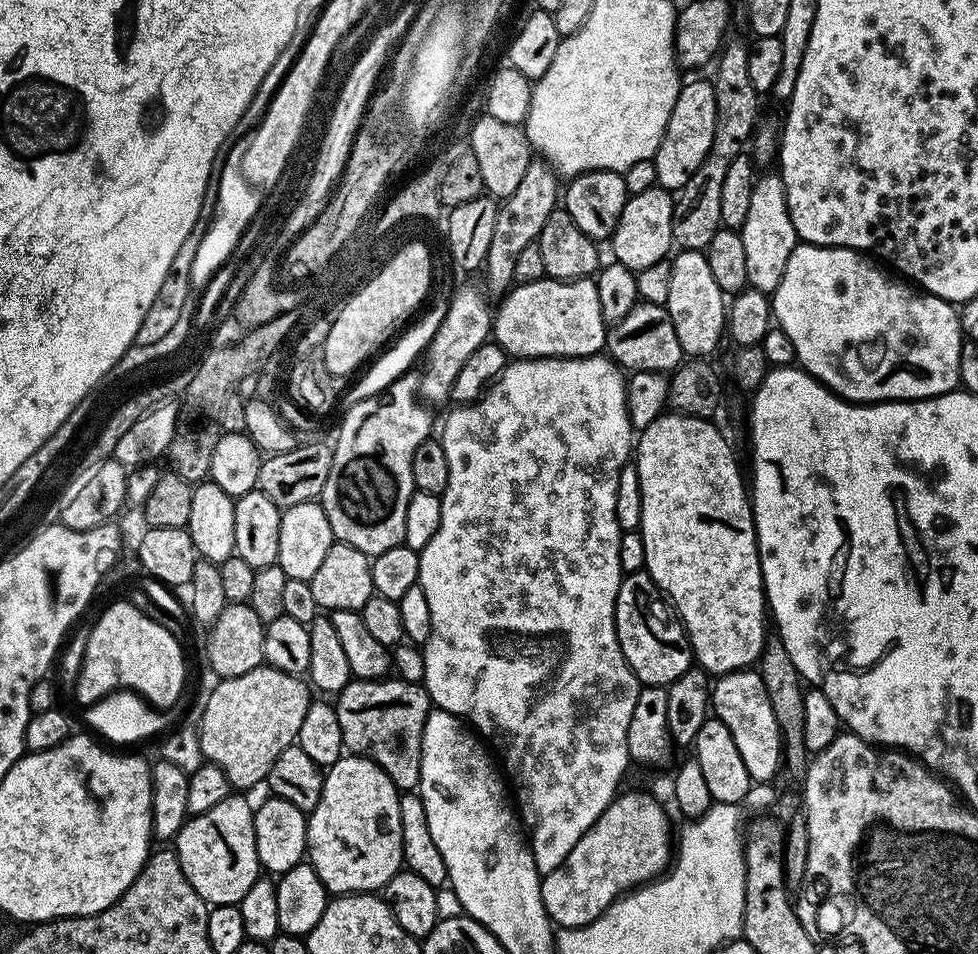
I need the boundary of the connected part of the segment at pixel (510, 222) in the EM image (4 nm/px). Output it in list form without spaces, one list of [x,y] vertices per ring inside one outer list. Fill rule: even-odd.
[[[534,158],[526,168],[521,185],[514,194],[505,197],[499,205],[494,224],[493,237],[490,240],[490,250],[484,263],[486,270],[486,287],[489,295],[503,297],[513,285],[514,265],[523,247],[535,243],[541,234],[550,214],[557,211],[560,200],[560,182],[552,166],[542,158]]]

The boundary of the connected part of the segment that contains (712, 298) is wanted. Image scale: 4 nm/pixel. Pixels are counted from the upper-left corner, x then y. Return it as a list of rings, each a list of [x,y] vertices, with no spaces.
[[[681,249],[671,261],[669,297],[665,308],[670,314],[671,322],[674,323],[679,345],[687,357],[709,357],[726,332],[728,308],[725,293],[715,281],[704,252]]]

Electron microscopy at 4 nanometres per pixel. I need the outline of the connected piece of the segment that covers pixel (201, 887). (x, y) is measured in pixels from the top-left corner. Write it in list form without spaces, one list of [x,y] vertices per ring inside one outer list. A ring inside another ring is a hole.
[[[229,794],[225,800],[218,802],[218,806],[185,820],[174,841],[176,857],[182,862],[182,874],[186,874],[190,886],[194,886],[196,893],[212,906],[239,905],[246,890],[250,890],[250,886],[254,886],[254,882],[262,876],[254,834],[254,808],[253,805],[248,805],[244,796],[247,795]]]

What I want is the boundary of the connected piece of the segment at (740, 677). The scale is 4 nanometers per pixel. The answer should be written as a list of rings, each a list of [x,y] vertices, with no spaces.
[[[745,670],[743,672],[727,672],[715,681],[710,692],[710,704],[714,709],[715,719],[721,720],[730,730],[735,744],[738,746],[738,754],[742,754],[742,763],[746,770],[750,770],[750,778],[753,782],[775,781],[777,772],[782,768],[782,741],[780,739],[780,727],[774,718],[774,710],[770,706],[770,698],[766,694],[766,686],[762,686],[762,678],[759,671]]]

